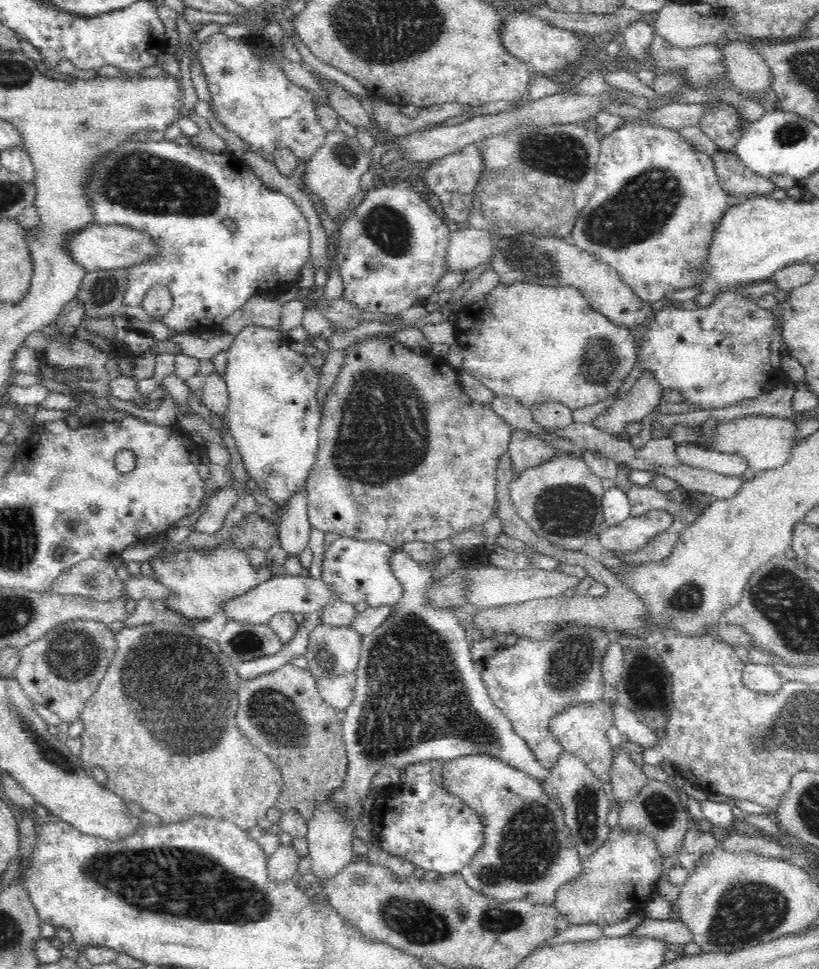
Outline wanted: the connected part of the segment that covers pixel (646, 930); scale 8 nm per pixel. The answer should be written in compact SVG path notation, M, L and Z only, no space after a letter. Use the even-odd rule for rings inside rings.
M645 917L638 924L629 936L645 936L646 938L655 938L664 940L668 943L684 945L693 942L690 929L682 922L673 919L657 920Z

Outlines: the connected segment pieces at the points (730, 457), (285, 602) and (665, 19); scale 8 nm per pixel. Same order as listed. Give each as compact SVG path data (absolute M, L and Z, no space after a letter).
M694 443L676 444L676 456L692 468L706 469L726 476L742 475L749 468L738 453L725 453L706 449Z
M288 575L272 577L257 584L250 592L228 600L220 612L227 617L228 622L269 624L272 616L280 614L280 612L308 615L322 610L324 606L330 606L334 600L337 600L337 598L332 591L332 585L324 583L324 579Z
M669 3L660 12L652 15L650 21L653 24L655 35L662 36L669 44L677 48L697 48L701 45L714 44L722 45L726 40L737 36L734 26L718 13L710 16L700 16L692 5L683 3Z

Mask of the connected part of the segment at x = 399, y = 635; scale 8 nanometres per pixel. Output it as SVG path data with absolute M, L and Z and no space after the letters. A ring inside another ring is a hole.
M402 550L392 554L390 567L403 586L403 593L400 600L393 605L388 620L376 628L375 632L363 637L355 673L355 695L341 721L348 774L343 785L331 791L331 805L341 814L345 814L345 818L353 822L353 828L356 828L360 820L358 814L364 810L362 800L370 795L378 799L373 792L372 782L387 767L404 770L416 762L449 761L466 755L488 754L541 783L548 780L549 771L538 762L528 743L516 734L508 717L492 702L487 693L480 667L470 656L465 626L452 610L430 605L428 586L432 582L432 572L435 568L418 565Z

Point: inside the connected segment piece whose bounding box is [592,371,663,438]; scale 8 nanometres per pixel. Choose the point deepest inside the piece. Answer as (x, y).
(645, 394)

